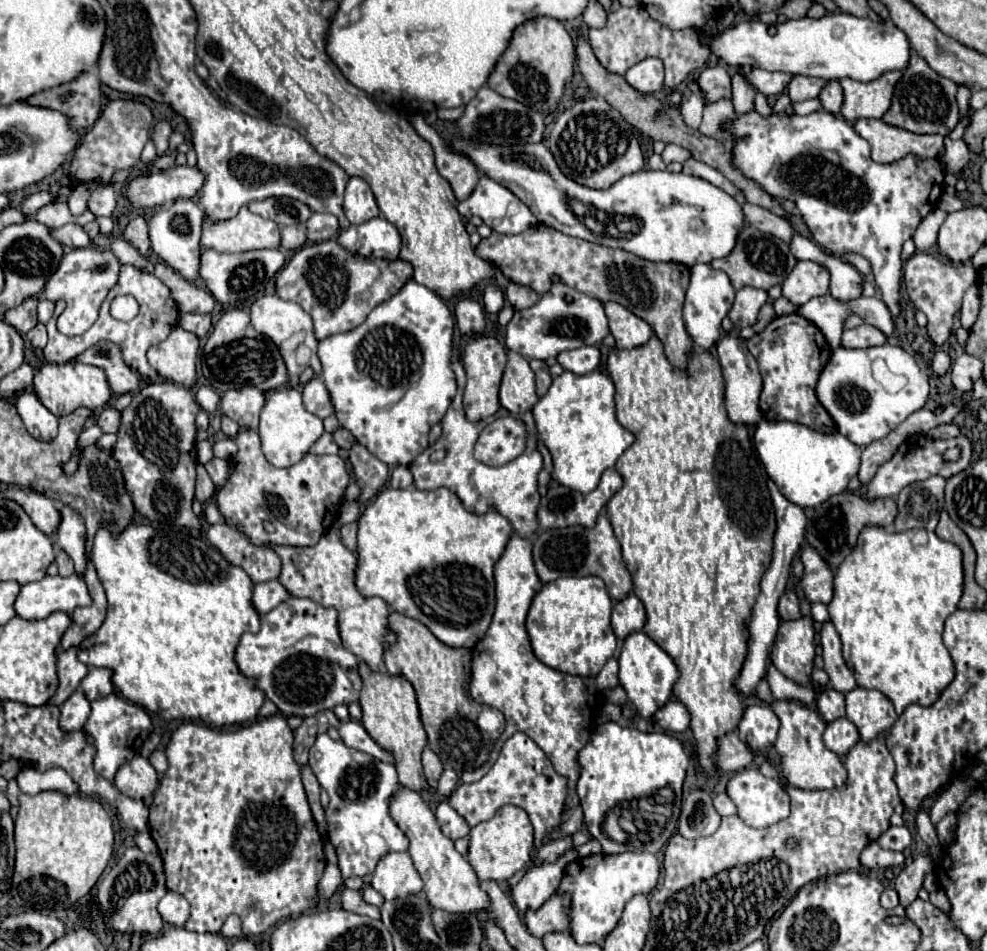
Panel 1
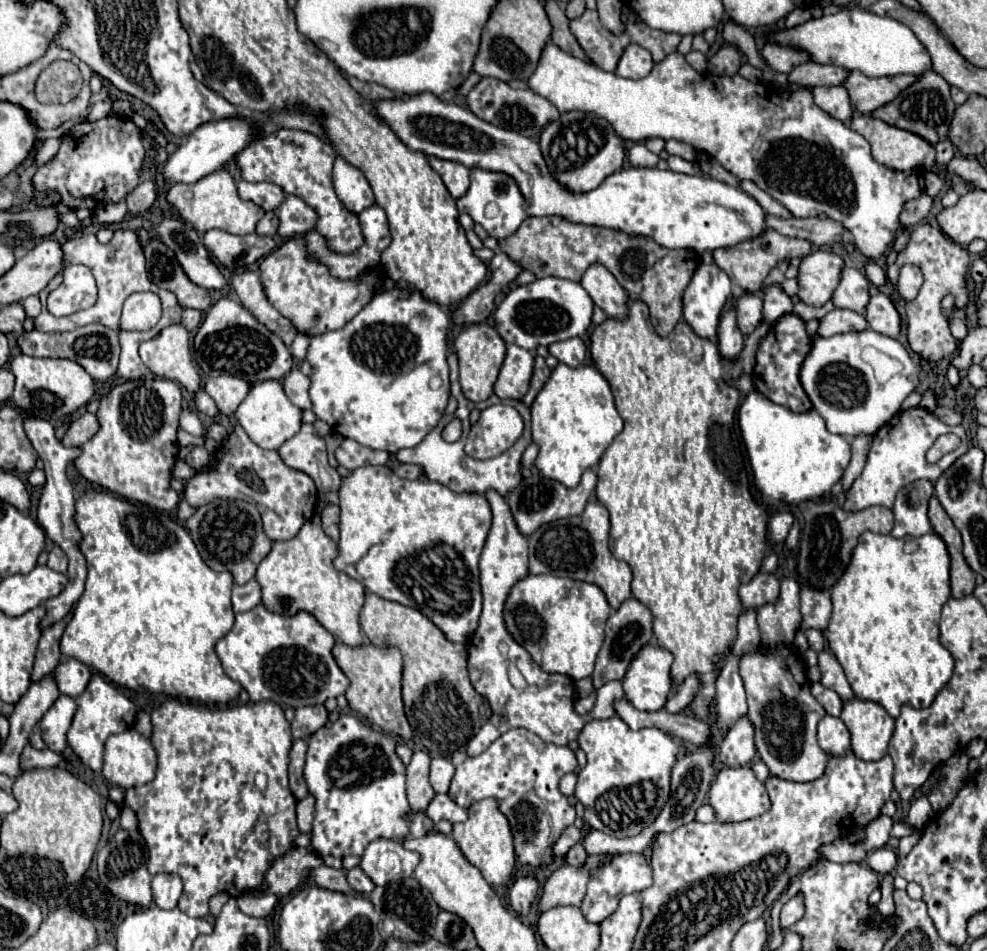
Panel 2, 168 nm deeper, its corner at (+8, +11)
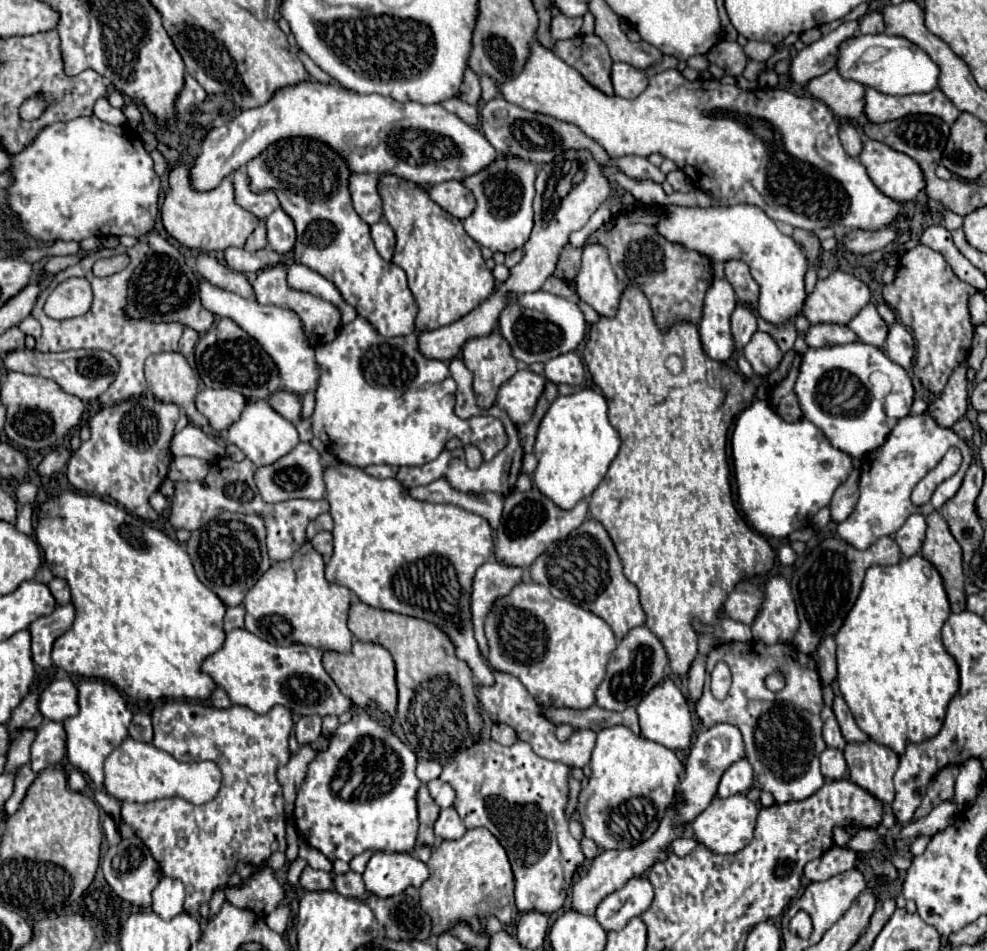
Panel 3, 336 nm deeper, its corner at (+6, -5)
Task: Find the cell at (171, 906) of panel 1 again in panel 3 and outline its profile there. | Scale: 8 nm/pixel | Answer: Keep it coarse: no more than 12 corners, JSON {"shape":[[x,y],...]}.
{"shape":[[162,878],[152,892],[152,910],[164,920],[182,912],[184,884]]}

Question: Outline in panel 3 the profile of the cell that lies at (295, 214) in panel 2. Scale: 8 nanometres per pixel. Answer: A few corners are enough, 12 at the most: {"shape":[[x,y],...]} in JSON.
{"shape":[[282,208],[266,218],[268,244],[278,254],[292,252],[296,228]]}

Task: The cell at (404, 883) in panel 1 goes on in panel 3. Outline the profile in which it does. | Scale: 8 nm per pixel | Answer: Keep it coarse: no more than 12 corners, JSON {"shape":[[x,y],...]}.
{"shape":[[376,852],[364,872],[378,898],[402,894],[430,878],[410,854]]}

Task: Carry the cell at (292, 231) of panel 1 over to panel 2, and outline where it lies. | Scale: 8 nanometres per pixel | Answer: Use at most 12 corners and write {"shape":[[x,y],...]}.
{"shape":[[266,212],[256,224],[258,236],[274,236],[278,232],[278,218]]}

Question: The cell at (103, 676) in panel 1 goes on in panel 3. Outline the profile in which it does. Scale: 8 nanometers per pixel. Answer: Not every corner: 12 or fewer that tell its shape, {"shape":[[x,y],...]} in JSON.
{"shape":[[68,678],[50,682],[40,712],[62,722],[78,712],[78,686]]}

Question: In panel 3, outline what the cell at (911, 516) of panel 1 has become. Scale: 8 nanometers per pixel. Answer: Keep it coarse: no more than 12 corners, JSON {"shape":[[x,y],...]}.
{"shape":[[912,514],[896,532],[906,558],[920,552],[926,532],[922,514]]}

